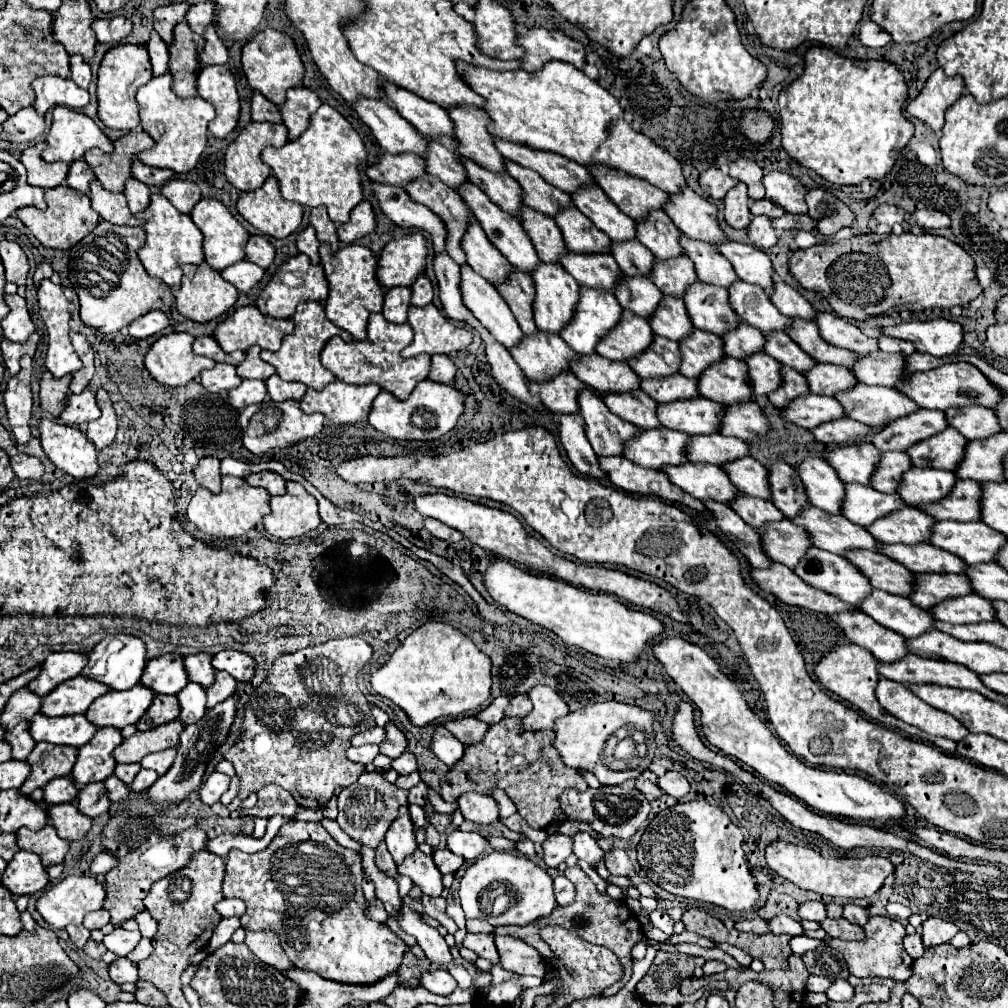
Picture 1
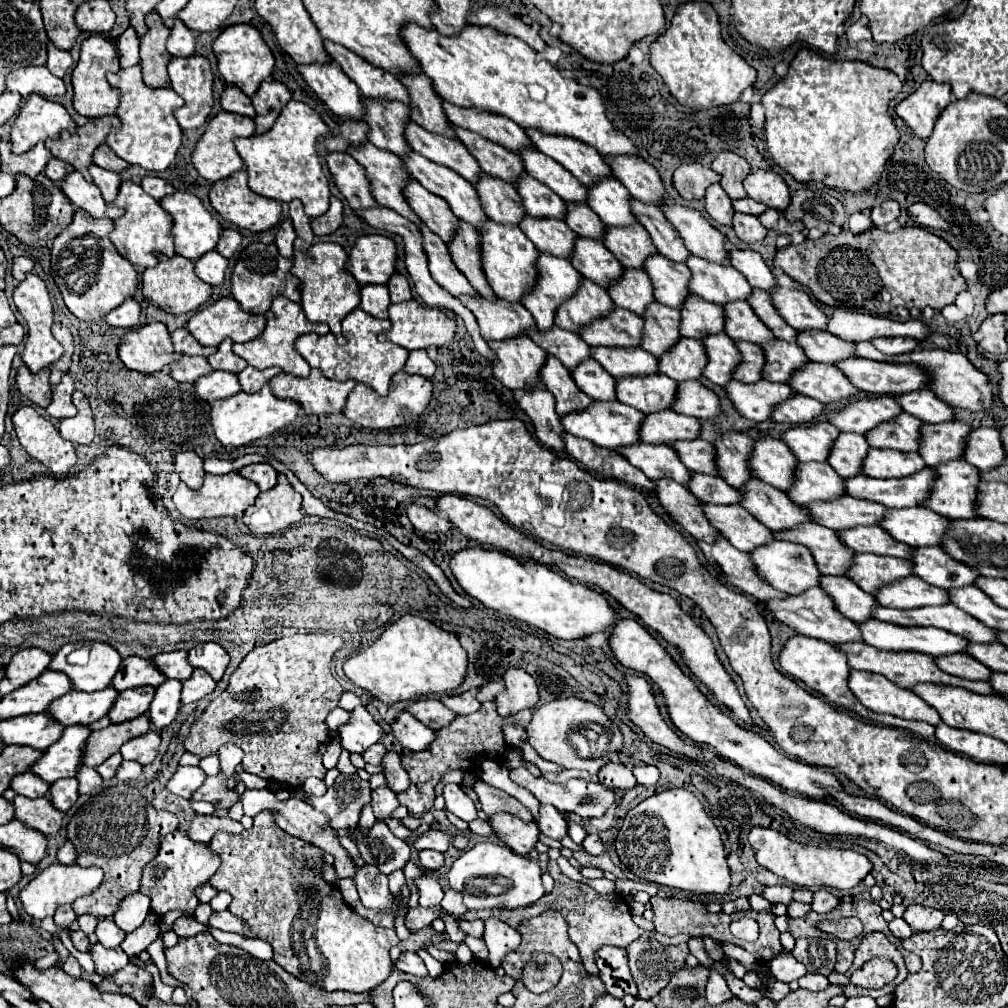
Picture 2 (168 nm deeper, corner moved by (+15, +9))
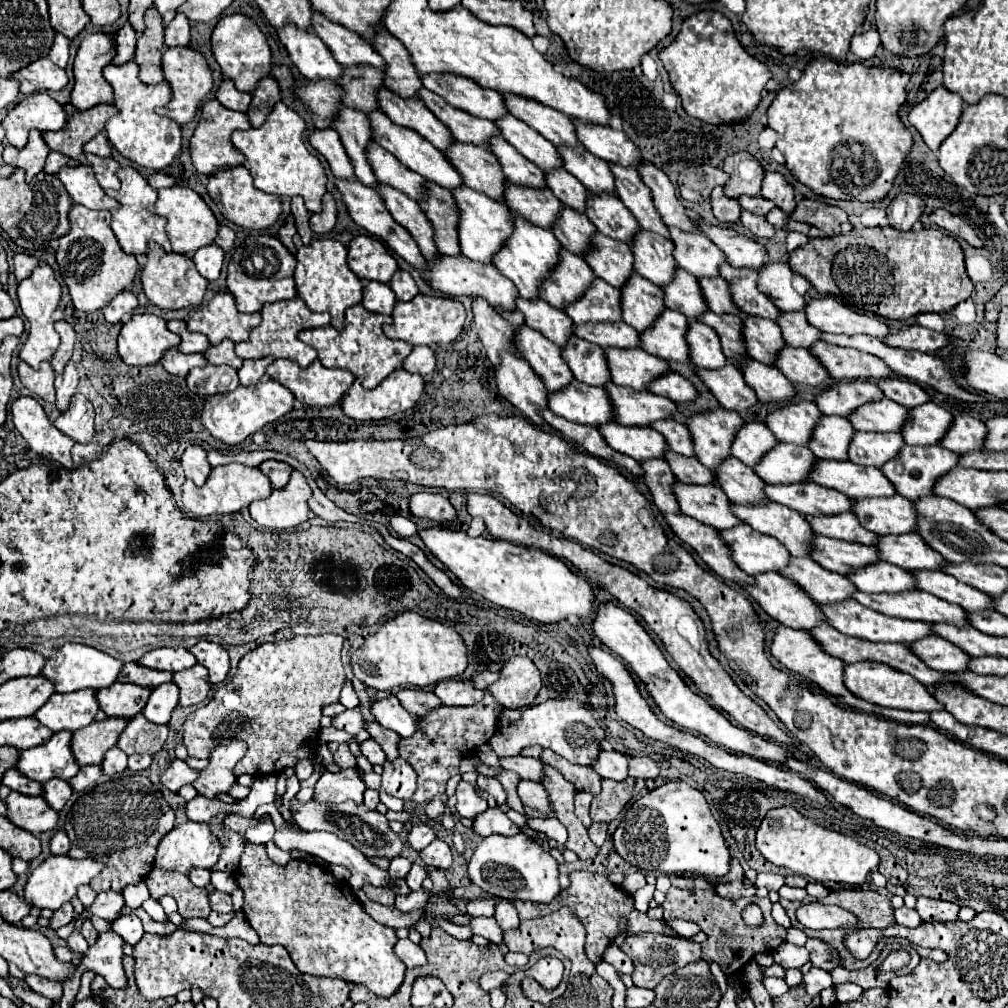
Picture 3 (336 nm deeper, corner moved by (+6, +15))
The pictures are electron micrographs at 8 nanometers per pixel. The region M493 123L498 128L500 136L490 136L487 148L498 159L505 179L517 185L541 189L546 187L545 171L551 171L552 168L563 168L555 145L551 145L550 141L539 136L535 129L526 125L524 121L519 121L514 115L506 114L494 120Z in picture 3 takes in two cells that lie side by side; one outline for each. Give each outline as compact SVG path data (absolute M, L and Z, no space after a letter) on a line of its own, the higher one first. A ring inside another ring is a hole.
M506 114L494 120L500 136L518 153L521 153L535 163L543 171L551 171L552 168L563 168L561 159L555 145L551 145L546 138L539 136L535 129L519 121L514 115Z
M490 136L487 141L487 148L498 159L505 179L517 185L525 185L541 189L546 187L545 171L539 169L534 162L529 161L518 153L510 143L502 136Z

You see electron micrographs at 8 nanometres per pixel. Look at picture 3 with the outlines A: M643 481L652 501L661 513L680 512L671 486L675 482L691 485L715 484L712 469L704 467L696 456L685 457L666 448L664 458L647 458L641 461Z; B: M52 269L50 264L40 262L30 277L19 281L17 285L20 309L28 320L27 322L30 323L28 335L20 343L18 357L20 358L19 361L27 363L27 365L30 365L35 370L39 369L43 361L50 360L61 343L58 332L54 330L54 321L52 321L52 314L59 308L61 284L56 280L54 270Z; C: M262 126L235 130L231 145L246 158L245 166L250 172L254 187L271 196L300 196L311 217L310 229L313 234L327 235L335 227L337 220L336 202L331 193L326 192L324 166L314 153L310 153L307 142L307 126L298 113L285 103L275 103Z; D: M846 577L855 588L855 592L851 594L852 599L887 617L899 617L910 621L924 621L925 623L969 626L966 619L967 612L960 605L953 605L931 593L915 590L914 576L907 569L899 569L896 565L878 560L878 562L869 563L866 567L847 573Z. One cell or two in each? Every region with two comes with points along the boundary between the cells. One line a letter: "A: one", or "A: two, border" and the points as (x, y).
A: two, border (663, 458), (669, 466), (669, 471), (675, 481)
B: one
C: two, border (327, 192), (321, 198), (321, 208), (319, 211), (311, 214)
D: two, border (855, 590), (868, 593), (914, 590)

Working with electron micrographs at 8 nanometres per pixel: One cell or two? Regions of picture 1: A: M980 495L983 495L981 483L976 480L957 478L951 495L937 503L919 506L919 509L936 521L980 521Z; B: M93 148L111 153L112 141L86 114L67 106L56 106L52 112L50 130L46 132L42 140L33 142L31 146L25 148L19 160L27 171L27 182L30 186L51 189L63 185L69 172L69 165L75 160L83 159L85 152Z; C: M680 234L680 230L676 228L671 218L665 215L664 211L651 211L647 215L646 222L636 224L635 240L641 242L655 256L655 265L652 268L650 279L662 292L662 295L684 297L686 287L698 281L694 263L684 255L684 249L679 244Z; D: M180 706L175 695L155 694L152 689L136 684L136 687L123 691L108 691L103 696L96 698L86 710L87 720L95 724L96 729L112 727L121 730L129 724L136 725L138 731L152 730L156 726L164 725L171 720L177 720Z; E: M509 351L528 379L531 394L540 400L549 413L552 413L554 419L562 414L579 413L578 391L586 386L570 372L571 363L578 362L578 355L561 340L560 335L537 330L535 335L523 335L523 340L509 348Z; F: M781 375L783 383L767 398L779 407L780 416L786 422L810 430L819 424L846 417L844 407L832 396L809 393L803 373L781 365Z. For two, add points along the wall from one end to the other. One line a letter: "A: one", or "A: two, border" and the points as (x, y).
A: one
B: two, border (43, 138), (46, 147), (40, 155), (48, 162), (61, 160), (69, 164)
C: two, border (683, 255), (677, 255), (674, 258), (655, 259)
D: two, border (157, 695), (146, 710), (135, 724)
E: two, border (569, 372), (557, 374), (544, 382), (528, 380)
F: two, border (809, 393), (801, 394), (788, 405), (779, 407)

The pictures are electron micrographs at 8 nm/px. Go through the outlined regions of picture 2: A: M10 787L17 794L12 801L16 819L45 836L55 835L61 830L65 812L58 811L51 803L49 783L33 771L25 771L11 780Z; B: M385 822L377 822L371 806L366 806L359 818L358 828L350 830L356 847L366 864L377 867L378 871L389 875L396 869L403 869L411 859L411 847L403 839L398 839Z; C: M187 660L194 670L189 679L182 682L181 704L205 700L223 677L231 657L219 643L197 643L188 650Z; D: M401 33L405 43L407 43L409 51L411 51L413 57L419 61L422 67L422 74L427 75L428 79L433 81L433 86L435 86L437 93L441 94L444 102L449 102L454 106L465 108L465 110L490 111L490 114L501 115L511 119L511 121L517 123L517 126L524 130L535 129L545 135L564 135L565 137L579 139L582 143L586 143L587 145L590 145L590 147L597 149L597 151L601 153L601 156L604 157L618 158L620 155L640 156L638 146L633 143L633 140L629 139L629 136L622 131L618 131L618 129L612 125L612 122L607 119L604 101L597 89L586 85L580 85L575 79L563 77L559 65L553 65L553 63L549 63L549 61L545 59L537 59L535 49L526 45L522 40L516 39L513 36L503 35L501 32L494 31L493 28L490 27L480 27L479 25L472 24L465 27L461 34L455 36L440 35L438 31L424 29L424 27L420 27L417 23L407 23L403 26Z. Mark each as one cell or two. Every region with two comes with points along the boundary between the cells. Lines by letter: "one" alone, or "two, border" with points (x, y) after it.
A: two, border (17, 795), (20, 794), (33, 798), (38, 796), (47, 797)
B: two, border (376, 822), (363, 835), (359, 832), (359, 827)
C: two, border (194, 668), (203, 668), (216, 682)
D: one

